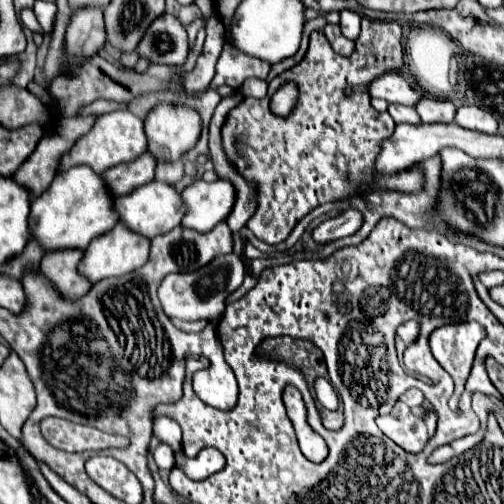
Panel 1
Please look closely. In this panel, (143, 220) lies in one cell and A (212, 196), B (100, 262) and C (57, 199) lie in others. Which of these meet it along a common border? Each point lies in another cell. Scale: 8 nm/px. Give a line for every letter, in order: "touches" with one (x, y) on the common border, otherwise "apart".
A: touches (184, 209)
B: touches (133, 231)
C: touches (114, 210)

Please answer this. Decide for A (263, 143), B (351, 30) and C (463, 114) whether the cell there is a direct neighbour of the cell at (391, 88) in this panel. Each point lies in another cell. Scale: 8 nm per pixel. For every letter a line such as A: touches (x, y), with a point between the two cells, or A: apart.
A: touches (376, 78)
B: apart
C: apart

